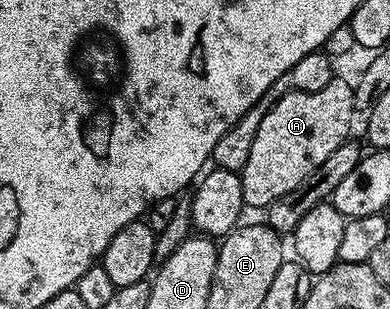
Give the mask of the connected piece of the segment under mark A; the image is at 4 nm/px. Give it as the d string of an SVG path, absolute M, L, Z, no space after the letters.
M332 78L329 86L321 86L321 90L312 92L290 92L285 94L261 118L261 126L257 126L257 138L253 138L253 150L249 150L249 162L245 162L241 179L243 181L243 202L248 209L259 208L266 209L267 205L273 203L281 194L289 194L293 186L301 186L337 146L348 143L351 132L351 119L357 115L355 107L355 90L354 87L345 82Z

